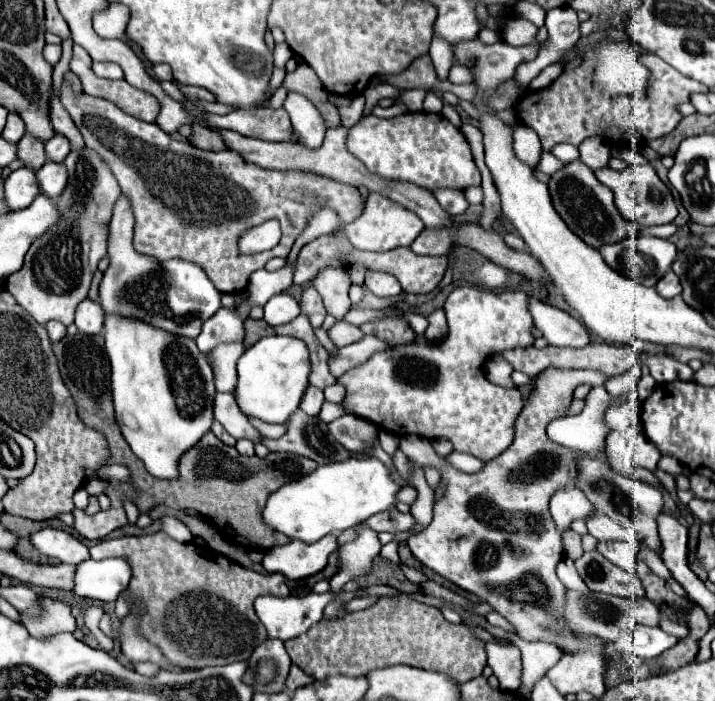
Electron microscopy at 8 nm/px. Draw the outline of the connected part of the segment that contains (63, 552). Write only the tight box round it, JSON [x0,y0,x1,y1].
[30,528,90,564]

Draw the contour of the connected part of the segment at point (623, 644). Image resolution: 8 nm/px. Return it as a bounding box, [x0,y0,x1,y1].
[612,626,678,660]

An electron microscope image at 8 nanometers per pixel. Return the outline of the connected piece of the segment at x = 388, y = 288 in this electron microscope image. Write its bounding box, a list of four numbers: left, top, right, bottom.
[364,270,402,298]

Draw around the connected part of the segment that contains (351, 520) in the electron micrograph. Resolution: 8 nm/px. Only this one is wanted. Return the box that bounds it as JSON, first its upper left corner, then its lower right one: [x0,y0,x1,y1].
[262,456,400,542]

